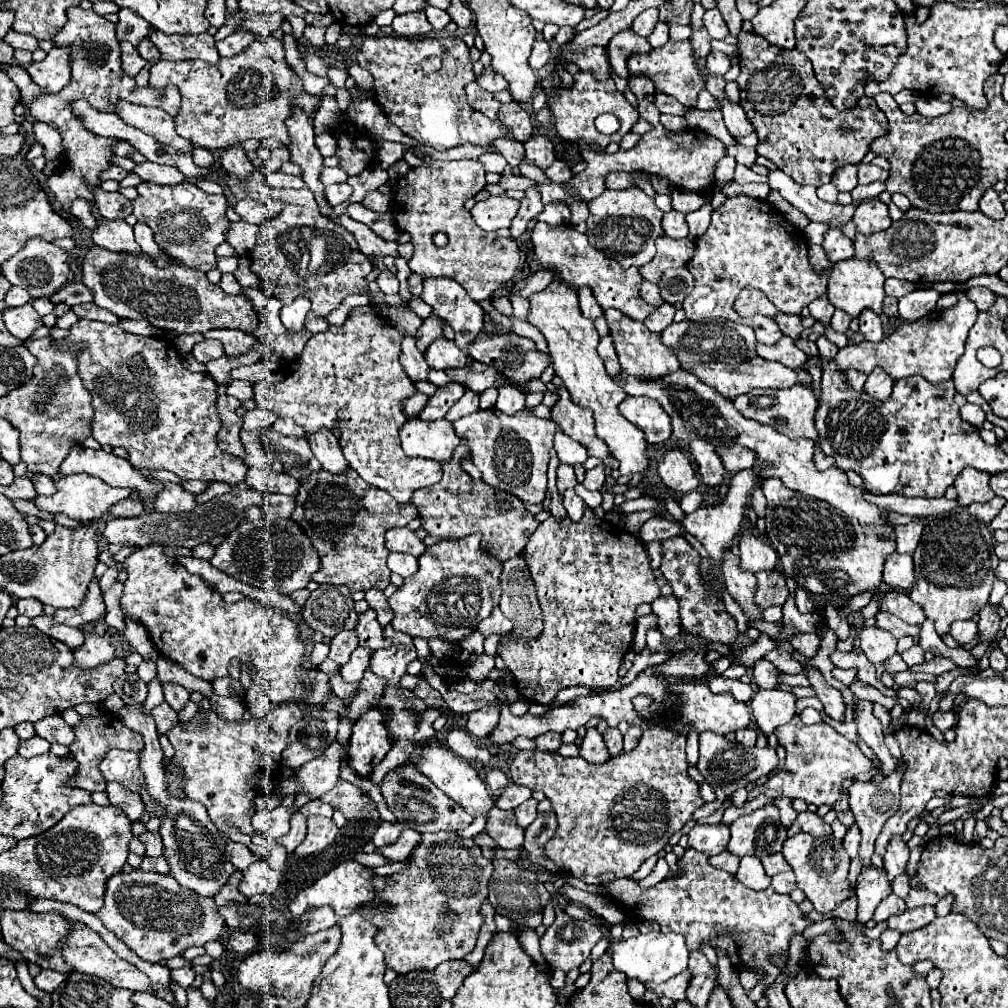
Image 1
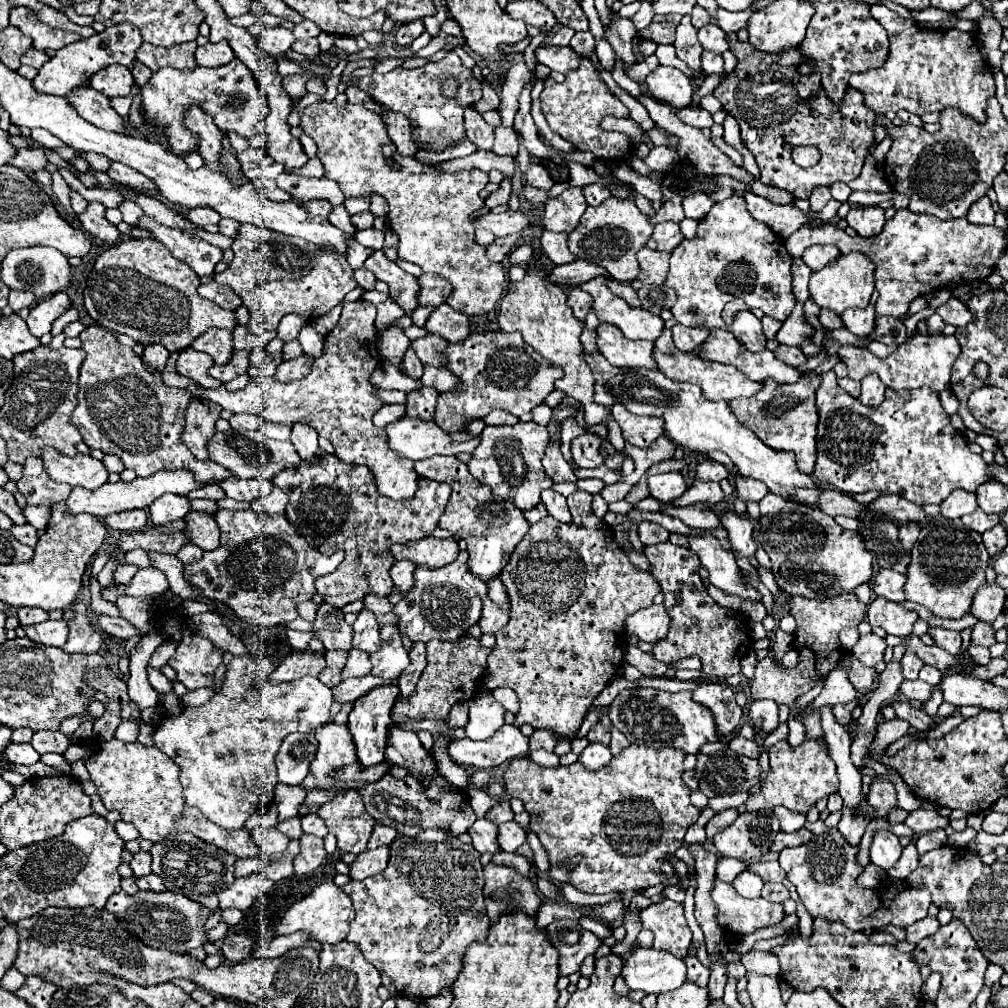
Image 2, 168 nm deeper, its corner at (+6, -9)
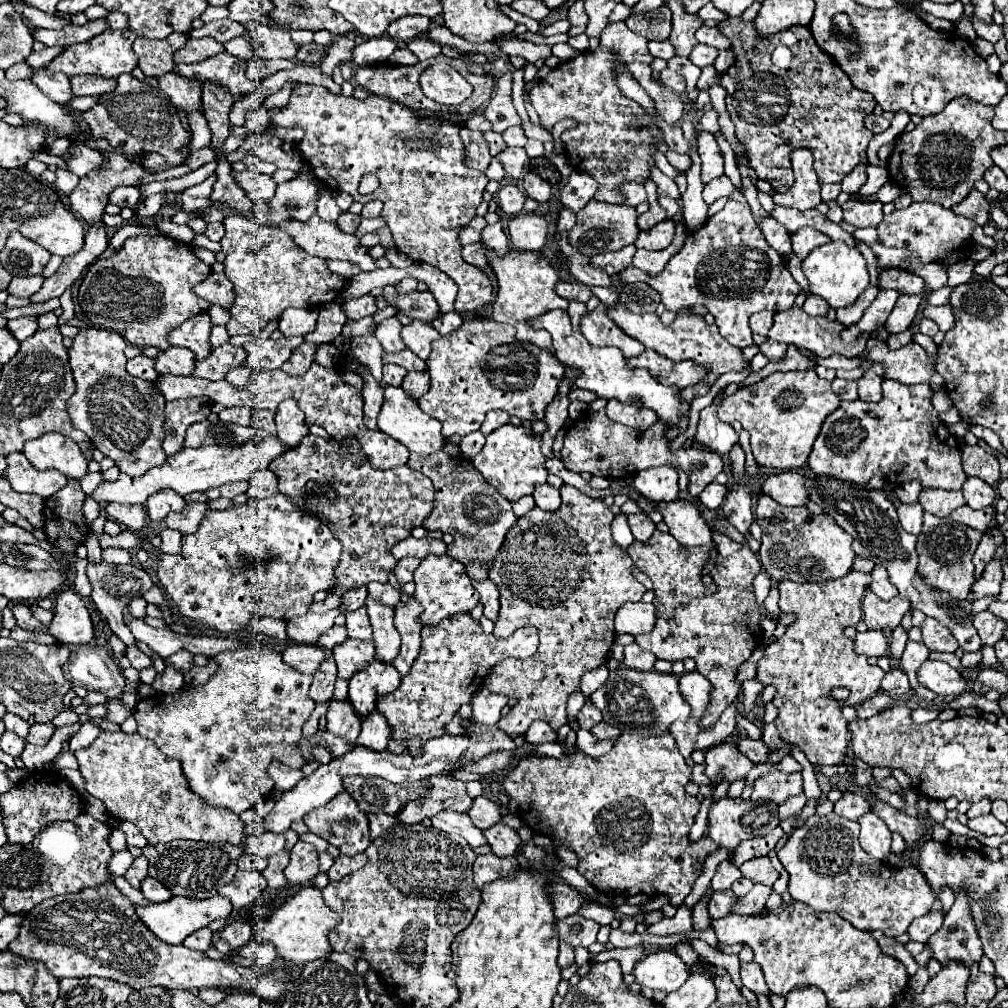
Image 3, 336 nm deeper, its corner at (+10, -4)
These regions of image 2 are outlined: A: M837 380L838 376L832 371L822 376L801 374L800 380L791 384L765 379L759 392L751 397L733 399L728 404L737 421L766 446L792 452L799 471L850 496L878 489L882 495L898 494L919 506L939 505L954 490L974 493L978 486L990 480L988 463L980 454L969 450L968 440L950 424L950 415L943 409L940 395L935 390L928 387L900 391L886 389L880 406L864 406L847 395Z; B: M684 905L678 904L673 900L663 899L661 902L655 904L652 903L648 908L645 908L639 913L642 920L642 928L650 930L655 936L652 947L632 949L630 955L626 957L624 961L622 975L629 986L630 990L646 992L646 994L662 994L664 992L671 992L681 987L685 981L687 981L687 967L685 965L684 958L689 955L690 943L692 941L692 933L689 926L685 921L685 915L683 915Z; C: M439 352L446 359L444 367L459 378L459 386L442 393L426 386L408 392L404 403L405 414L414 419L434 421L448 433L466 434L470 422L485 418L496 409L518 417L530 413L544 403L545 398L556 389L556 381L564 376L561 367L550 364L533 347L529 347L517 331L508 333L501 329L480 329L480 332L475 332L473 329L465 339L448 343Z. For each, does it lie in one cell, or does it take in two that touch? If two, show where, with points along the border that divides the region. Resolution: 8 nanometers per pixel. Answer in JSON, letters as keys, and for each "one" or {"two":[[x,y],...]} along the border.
{"A":{"two":[[822,376],[815,393],[819,417],[812,474]]},"B":{"two":[[652,947],[664,949],[683,959]]},"C":{"two":[[439,392],[433,412],[433,420]]}}

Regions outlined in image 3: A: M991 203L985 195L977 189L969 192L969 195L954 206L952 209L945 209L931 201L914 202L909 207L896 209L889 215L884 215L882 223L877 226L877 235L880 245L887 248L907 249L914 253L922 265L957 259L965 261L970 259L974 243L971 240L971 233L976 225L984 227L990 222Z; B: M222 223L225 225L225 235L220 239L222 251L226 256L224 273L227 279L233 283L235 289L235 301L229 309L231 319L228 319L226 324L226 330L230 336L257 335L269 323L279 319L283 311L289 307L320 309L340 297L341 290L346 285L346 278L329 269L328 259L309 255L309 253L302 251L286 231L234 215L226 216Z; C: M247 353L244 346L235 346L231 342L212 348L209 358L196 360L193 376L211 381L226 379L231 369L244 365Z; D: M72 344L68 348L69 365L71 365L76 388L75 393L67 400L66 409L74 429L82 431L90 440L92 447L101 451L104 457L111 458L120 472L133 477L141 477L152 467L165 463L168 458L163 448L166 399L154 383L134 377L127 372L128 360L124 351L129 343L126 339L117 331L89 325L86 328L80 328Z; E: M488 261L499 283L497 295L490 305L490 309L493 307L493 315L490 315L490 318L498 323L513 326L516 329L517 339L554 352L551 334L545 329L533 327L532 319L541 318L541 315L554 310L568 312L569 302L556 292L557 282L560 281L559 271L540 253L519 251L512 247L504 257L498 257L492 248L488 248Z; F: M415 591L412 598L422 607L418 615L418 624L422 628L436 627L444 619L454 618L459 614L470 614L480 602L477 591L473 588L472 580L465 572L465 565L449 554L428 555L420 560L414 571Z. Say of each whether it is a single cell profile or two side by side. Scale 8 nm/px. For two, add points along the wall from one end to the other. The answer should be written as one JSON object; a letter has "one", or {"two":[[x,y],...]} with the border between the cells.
{"A":{"two":[[951,210],[970,218],[976,224]]},"B":"one","C":"one","D":"one","E":"one","F":"one"}

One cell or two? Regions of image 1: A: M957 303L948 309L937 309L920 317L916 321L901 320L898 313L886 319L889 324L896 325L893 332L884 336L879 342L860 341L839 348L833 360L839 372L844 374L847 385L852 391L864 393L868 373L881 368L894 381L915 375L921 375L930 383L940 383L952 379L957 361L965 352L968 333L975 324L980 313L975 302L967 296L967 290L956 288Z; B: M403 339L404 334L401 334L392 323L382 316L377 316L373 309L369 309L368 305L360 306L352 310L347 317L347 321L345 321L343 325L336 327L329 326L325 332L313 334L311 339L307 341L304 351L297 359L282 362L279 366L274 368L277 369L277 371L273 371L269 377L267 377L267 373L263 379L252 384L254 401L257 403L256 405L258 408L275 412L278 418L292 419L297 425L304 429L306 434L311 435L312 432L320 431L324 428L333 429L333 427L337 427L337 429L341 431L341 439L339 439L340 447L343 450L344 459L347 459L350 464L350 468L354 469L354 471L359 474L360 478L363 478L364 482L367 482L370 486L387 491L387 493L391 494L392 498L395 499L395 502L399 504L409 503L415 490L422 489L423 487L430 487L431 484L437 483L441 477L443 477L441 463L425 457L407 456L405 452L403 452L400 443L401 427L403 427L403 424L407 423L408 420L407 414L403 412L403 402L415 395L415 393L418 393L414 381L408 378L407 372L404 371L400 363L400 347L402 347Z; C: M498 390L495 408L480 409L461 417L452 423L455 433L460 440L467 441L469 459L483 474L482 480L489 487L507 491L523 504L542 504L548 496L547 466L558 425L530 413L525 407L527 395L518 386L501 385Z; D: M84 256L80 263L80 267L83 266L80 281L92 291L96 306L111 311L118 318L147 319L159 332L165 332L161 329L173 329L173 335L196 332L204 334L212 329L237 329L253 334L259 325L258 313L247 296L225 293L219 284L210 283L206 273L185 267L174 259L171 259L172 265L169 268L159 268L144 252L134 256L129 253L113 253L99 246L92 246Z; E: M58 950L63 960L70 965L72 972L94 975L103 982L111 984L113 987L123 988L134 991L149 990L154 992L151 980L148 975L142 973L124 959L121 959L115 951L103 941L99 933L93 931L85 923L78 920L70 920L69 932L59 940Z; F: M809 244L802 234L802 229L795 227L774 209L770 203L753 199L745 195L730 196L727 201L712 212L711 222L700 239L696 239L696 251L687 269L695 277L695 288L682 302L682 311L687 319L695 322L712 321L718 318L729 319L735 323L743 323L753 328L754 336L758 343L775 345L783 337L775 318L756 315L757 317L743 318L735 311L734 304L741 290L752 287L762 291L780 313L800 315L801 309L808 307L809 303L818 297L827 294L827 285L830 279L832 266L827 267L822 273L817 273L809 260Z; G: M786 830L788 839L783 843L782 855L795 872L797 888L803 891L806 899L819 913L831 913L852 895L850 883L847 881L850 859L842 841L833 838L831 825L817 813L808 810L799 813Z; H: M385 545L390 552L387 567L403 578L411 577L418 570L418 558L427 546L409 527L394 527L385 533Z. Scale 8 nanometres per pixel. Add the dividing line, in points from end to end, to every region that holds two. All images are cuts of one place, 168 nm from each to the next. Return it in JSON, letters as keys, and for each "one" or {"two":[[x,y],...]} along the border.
{"A":{"two":[[842,372],[848,368],[854,368],[867,374]]},"B":"one","C":{"two":[[495,408],[507,414],[513,414],[522,408],[525,409]]},"D":"one","E":"one","F":"one","G":{"two":[[831,836],[815,836],[799,831],[788,837]]},"H":{"two":[[390,552],[407,552],[418,557]]}}

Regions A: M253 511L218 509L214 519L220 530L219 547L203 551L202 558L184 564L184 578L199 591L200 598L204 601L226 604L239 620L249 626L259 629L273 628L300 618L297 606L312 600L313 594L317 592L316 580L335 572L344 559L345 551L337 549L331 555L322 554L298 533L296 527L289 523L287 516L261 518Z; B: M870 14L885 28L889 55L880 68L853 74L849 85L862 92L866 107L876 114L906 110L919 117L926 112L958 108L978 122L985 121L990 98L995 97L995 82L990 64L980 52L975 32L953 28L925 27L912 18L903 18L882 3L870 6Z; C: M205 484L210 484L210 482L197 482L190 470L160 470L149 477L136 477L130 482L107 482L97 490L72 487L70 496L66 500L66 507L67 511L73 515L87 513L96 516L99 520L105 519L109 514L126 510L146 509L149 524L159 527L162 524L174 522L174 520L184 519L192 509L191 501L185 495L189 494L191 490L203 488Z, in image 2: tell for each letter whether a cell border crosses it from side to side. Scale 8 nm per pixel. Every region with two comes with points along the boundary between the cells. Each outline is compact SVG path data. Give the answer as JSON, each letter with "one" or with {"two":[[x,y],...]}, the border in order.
{"A":"one","B":"one","C":{"two":[[184,496],[165,492],[147,509]]}}

